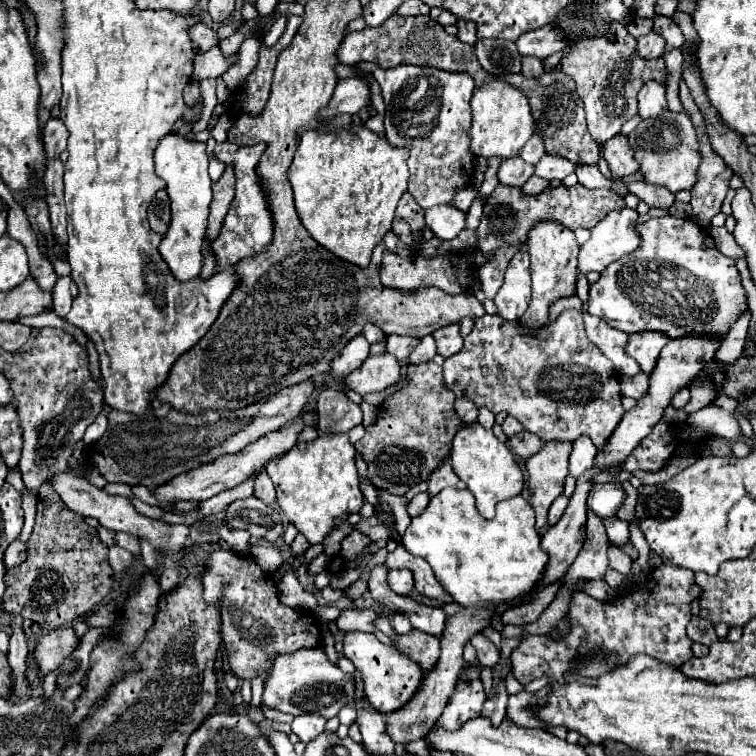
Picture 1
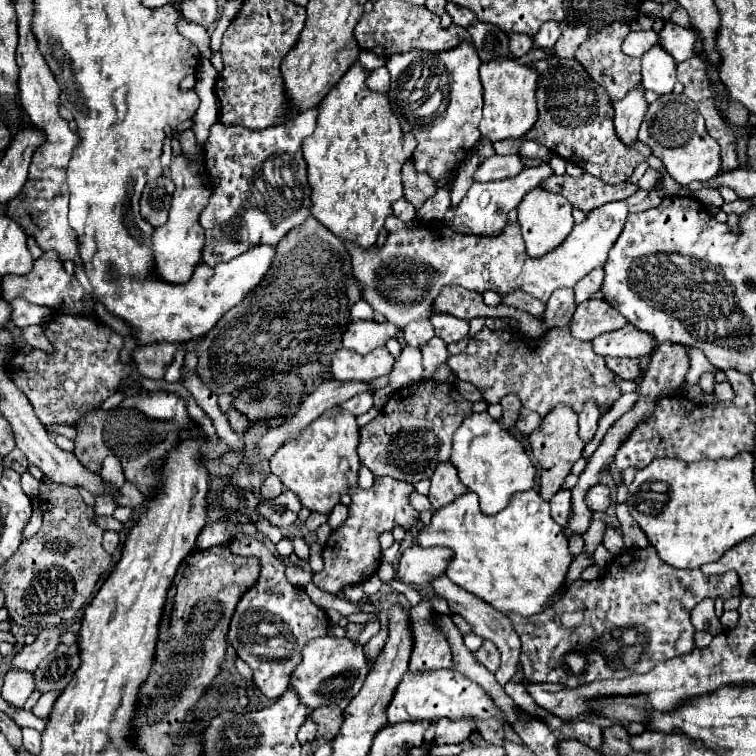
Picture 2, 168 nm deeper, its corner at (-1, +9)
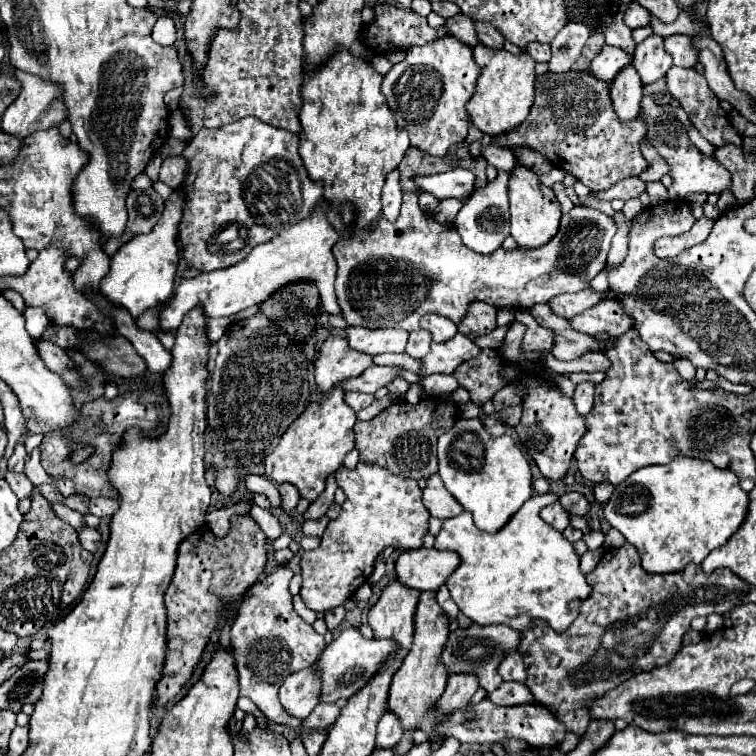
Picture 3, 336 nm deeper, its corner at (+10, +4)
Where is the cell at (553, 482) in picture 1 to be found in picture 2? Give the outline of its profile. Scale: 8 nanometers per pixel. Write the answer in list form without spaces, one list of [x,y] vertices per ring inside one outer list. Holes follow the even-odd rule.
[[[558,405],[552,407],[552,413],[548,413],[542,423],[540,429],[536,429],[534,433],[530,433],[530,447],[532,447],[532,455],[538,461],[538,465],[542,467],[542,475],[540,475],[540,495],[548,501],[554,493],[560,491],[566,475],[570,473],[572,465],[582,457],[582,449],[584,449],[584,441],[580,441],[578,435],[578,413],[568,409],[568,405]]]

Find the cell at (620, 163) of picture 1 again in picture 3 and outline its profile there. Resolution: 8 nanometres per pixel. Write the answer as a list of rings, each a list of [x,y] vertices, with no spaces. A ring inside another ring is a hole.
[[[627,66],[625,70],[621,70],[621,74],[617,74],[617,78],[613,80],[609,94],[611,94],[613,110],[617,112],[617,118],[621,122],[631,122],[639,116],[639,110],[641,110],[639,104],[643,98],[641,90],[643,86],[633,66]]]

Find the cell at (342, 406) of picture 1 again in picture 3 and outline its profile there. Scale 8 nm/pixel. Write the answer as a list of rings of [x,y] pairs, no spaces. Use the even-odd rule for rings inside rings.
[[[345,394],[345,402],[347,406],[351,406],[355,412],[367,408],[373,402],[371,394]]]

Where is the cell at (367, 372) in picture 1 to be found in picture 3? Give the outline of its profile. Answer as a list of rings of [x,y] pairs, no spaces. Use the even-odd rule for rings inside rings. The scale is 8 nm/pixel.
[[[329,336],[315,360],[315,382],[327,392],[337,380],[359,376],[369,366],[373,366],[373,356],[349,350],[349,344],[341,336]]]

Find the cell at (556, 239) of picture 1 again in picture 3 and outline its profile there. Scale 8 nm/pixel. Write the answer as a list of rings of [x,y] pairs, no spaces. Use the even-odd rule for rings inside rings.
[[[517,164],[511,170],[513,182],[509,184],[509,210],[511,210],[511,234],[519,248],[531,250],[547,244],[559,230],[561,206],[551,188],[545,188],[537,182],[537,174],[533,174],[527,166]]]

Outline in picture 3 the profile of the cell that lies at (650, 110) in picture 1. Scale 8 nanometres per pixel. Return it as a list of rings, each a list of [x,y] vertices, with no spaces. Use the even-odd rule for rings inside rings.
[[[651,34],[635,48],[633,68],[637,70],[641,84],[653,84],[665,76],[665,72],[671,68],[671,58],[663,50],[663,38],[657,34]]]

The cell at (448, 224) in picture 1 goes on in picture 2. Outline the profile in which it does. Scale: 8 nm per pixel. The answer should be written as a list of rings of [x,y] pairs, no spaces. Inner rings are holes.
[[[542,163],[538,167],[526,167],[526,169],[522,169],[516,177],[508,177],[508,179],[492,181],[492,183],[474,183],[470,187],[470,191],[466,193],[466,197],[462,199],[462,203],[456,209],[448,209],[446,211],[444,223],[448,227],[456,229],[458,233],[480,235],[480,237],[496,237],[508,225],[508,213],[518,207],[518,203],[522,201],[522,197],[528,191],[532,191],[534,187],[538,187],[544,179],[552,177],[552,175],[554,175],[554,171],[550,169],[550,165]]]

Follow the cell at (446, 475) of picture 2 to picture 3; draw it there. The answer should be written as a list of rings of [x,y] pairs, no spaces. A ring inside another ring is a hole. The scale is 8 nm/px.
[[[433,474],[427,480],[427,486],[423,490],[423,504],[431,516],[441,518],[441,520],[463,512],[463,506],[449,494],[449,490],[445,490],[439,474]]]

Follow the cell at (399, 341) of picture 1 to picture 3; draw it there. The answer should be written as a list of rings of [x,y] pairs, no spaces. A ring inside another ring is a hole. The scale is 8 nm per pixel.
[[[417,330],[409,334],[405,352],[413,358],[423,358],[429,352],[429,346],[431,346],[431,334],[427,330]]]

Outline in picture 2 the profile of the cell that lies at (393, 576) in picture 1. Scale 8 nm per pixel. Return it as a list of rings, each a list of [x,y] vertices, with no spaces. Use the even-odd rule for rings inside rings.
[[[414,545],[402,553],[398,577],[410,585],[426,585],[444,575],[448,561],[452,561],[452,549]]]

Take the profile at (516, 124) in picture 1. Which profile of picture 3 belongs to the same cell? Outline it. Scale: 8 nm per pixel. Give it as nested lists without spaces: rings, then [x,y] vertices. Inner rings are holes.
[[[483,44],[473,50],[473,58],[481,68],[477,90],[467,106],[467,114],[471,116],[475,128],[489,136],[499,136],[515,130],[527,118],[535,98],[535,60],[529,58],[527,52],[515,56],[507,50],[489,50]]]

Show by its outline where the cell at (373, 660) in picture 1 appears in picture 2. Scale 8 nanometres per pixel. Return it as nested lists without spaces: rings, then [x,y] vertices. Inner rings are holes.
[[[442,669],[442,671],[428,671],[428,673],[412,673],[408,671],[398,685],[392,703],[388,705],[388,723],[404,723],[404,721],[438,721],[442,717],[458,721],[458,719],[472,719],[472,733],[478,733],[478,721],[486,719],[498,719],[504,725],[510,725],[510,721],[500,713],[500,707],[480,689],[474,681],[468,681],[462,673],[456,673],[454,669]]]

